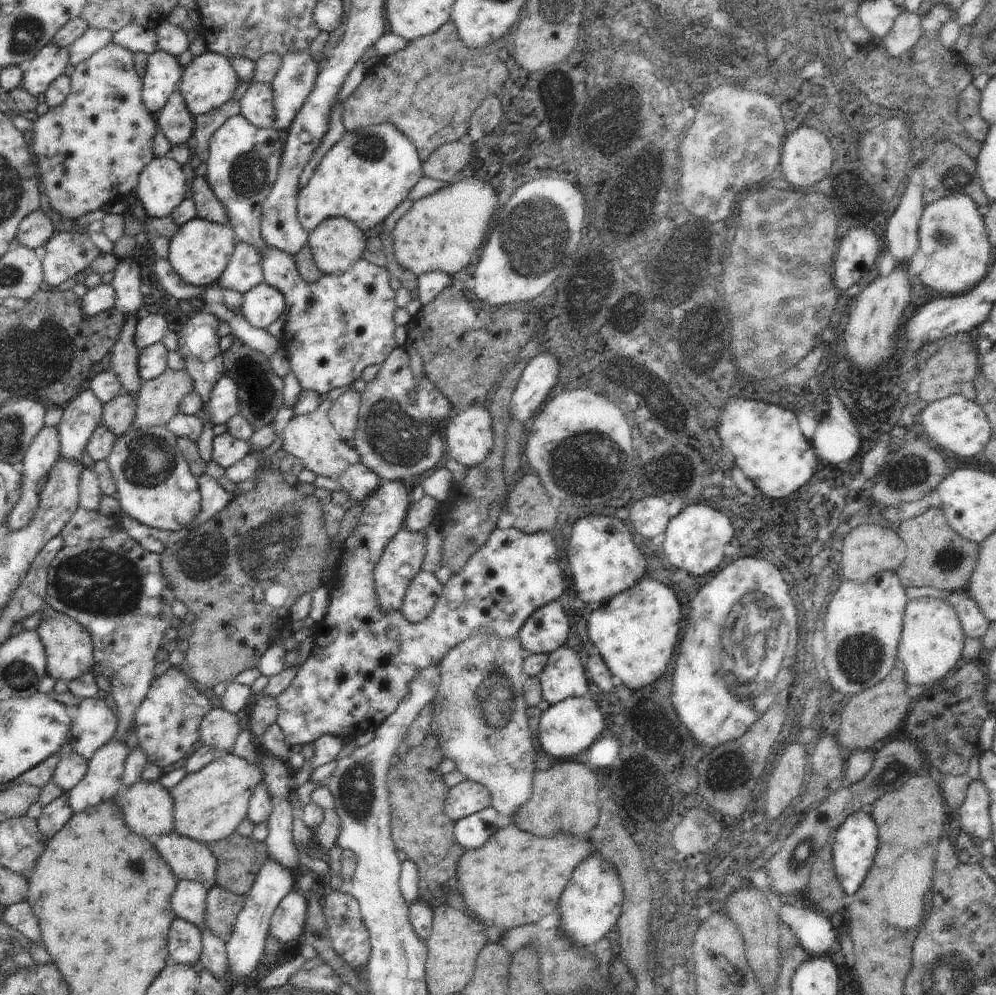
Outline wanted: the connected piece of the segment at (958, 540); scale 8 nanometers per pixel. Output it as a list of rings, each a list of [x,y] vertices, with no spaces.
[[[930,507],[924,514],[898,524],[896,531],[907,548],[906,558],[895,572],[905,589],[909,586],[933,586],[953,593],[964,591],[969,585],[980,545],[960,536],[948,524],[941,507]]]

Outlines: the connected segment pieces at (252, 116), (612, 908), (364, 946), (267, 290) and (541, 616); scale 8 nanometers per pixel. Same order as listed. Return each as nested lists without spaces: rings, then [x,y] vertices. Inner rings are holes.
[[[252,82],[240,99],[240,112],[248,122],[261,129],[271,128],[274,122],[273,88],[266,83]]]
[[[598,852],[588,855],[575,869],[572,878],[566,884],[559,900],[560,927],[565,928],[565,933],[579,946],[592,948],[600,939],[604,938],[614,925],[617,924],[621,910],[623,909],[622,882],[618,871],[612,863],[609,863]]]
[[[347,888],[333,890],[326,897],[322,913],[329,928],[333,949],[344,962],[361,970],[371,957],[371,944],[359,902]]]
[[[262,282],[242,295],[241,313],[256,328],[265,329],[286,310],[284,295],[272,285]]]
[[[556,599],[533,612],[517,636],[523,648],[532,654],[550,654],[566,645],[568,634],[570,634],[570,624],[566,618],[566,610]]]

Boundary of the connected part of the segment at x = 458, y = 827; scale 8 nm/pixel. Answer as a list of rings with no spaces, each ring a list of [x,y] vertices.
[[[492,806],[455,822],[453,831],[458,844],[466,850],[476,850],[499,829],[496,826],[499,812]]]

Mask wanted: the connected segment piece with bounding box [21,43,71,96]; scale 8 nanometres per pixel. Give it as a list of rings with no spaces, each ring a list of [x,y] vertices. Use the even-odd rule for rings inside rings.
[[[48,43],[36,56],[28,62],[28,70],[24,71],[21,85],[33,95],[44,94],[48,87],[68,66],[71,50]]]

